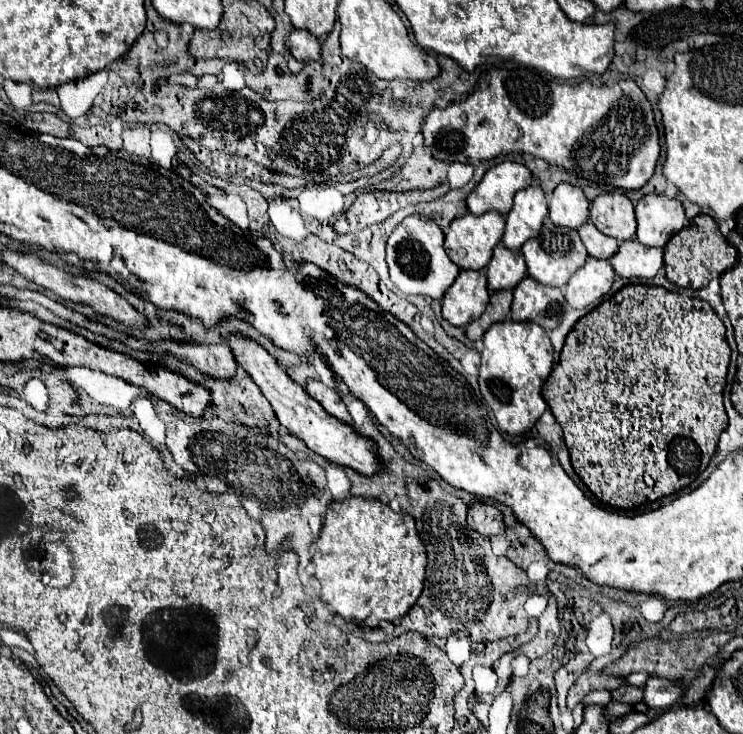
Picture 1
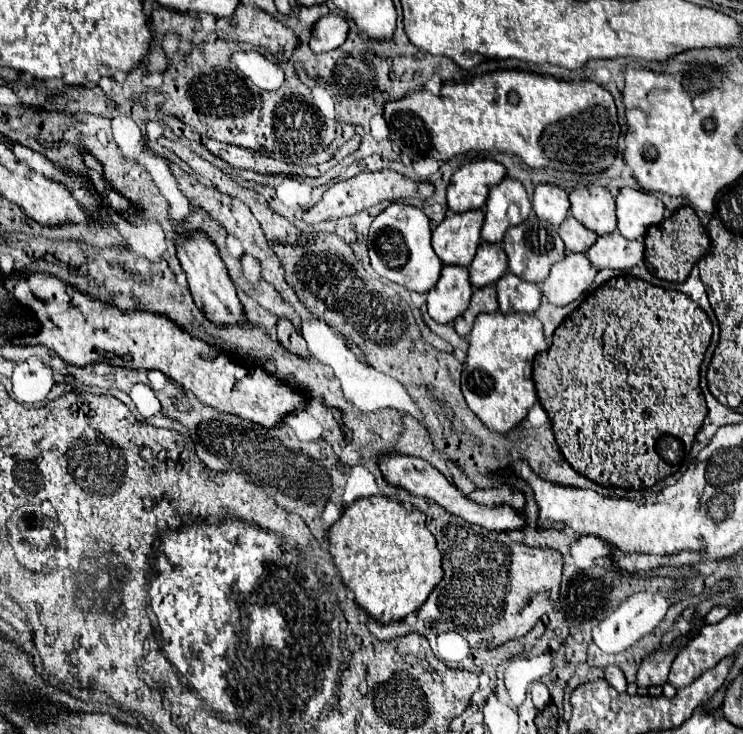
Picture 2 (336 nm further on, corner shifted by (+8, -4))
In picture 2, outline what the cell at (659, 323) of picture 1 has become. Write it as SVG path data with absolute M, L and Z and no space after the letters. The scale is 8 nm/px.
M617 276L609 282L605 282L595 292L591 292L575 312L571 312L561 322L561 326L553 334L553 346L545 354L537 356L533 362L533 380L535 380L535 388L537 388L537 398L551 418L559 450L563 452L565 460L579 474L591 478L597 484L609 486L609 488L647 490L647 488L653 488L657 482L661 482L663 478L667 478L679 470L679 466L689 458L691 446L695 442L695 432L699 432L703 418L707 416L705 398L703 398L703 392L699 388L699 378L701 378L699 374L701 374L701 364L703 364L707 346L709 346L711 336L713 336L709 322L711 320L703 312L703 308L699 304L695 304L691 298L687 298L685 294L653 286L653 284L639 280L639 278L633 278L633 276Z

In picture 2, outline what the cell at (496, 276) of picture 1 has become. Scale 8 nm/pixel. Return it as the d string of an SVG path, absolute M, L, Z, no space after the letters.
M483 242L477 248L477 256L469 266L469 280L475 288L495 284L501 276L507 274L507 254L497 244Z

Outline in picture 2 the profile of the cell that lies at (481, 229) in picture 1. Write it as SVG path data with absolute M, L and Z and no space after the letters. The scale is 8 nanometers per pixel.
M483 210L447 216L433 230L433 250L443 264L469 266L481 244Z

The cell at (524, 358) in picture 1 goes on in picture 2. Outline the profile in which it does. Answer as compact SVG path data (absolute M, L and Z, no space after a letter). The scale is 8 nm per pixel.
M479 314L469 334L469 350L461 374L461 390L467 406L491 430L507 434L525 420L531 406L537 402L535 384L531 378L533 358L547 350L541 322L531 314Z

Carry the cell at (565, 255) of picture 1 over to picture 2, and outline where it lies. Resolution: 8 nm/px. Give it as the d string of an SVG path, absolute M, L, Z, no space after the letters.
M531 214L527 222L507 230L505 240L503 240L503 248L509 258L509 270L515 276L519 276L527 282L535 282L535 284L543 282L549 276L551 266L557 264L559 260L563 260L563 256L565 256L565 244L559 238L557 226L553 226L545 220L539 220L535 214Z

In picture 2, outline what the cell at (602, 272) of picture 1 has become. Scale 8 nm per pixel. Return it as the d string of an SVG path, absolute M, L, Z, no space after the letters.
M567 252L565 260L551 268L551 274L541 284L543 296L555 306L567 306L589 290L597 276L585 254Z

